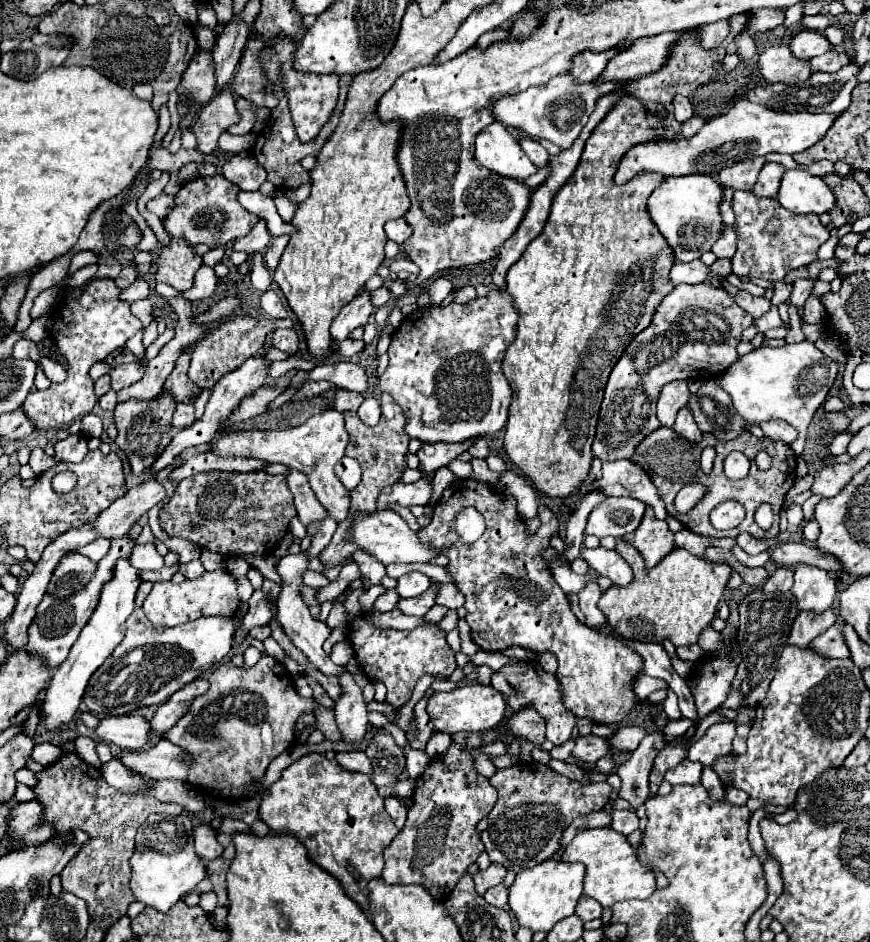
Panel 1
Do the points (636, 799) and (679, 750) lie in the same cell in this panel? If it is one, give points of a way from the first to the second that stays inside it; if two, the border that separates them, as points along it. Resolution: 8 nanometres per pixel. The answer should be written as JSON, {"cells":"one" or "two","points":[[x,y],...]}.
{"cells":"two","points":[[650,797],[651,792],[649,787],[649,775],[655,757],[657,756],[657,753],[661,749],[663,749],[663,747],[666,746]]}

